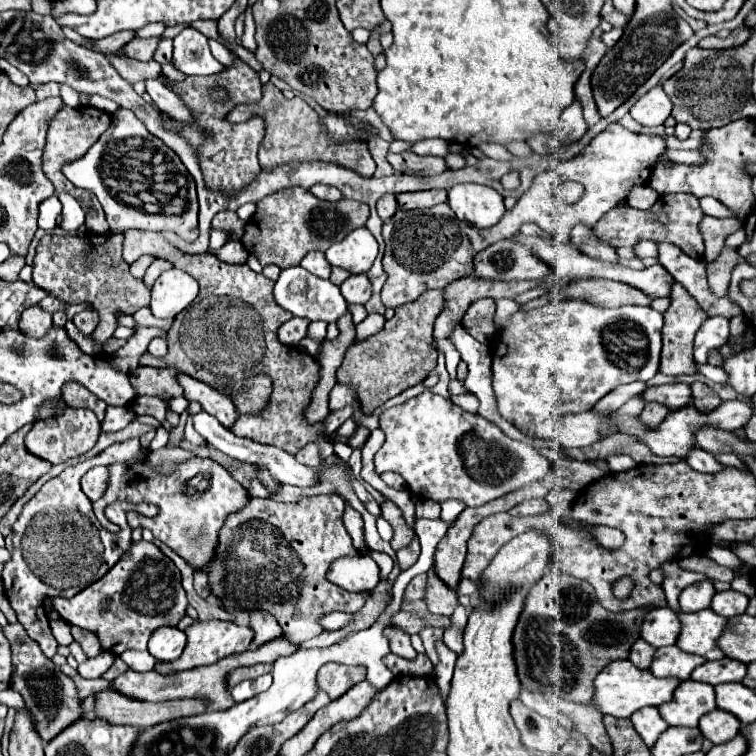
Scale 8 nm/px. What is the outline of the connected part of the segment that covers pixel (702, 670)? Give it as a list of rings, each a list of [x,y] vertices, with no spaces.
[[[723,657],[719,661],[707,661],[705,665],[699,665],[693,673],[693,681],[703,681],[711,685],[721,685],[721,683],[731,683],[731,681],[741,681],[747,673],[747,665],[741,661]]]

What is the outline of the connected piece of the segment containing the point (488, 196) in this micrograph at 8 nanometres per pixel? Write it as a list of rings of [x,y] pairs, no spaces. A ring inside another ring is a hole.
[[[477,183],[453,185],[449,189],[449,205],[461,221],[479,229],[499,223],[505,213],[503,197],[495,189]]]

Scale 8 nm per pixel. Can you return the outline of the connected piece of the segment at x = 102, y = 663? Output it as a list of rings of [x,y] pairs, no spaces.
[[[99,653],[97,657],[91,657],[91,659],[87,659],[85,663],[81,663],[79,665],[79,673],[81,673],[81,677],[85,677],[85,679],[95,679],[95,677],[101,677],[109,667],[111,667],[111,663],[113,663],[113,653]]]

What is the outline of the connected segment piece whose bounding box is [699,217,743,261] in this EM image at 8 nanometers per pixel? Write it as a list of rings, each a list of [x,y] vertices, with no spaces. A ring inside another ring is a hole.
[[[703,217],[703,221],[699,223],[699,231],[703,235],[705,241],[705,261],[715,261],[723,249],[723,241],[729,233],[735,233],[737,229],[741,229],[741,221],[727,217],[727,219],[717,219],[717,217]]]

